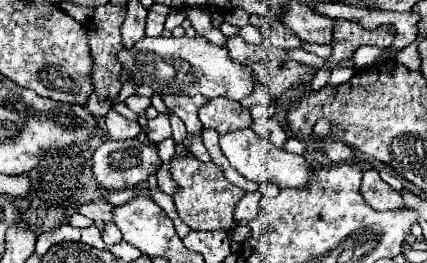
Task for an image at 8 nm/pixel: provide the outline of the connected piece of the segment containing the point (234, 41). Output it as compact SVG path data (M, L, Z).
M228 36L226 38L228 56L234 62L240 62L242 66L248 66L260 82L264 82L272 96L280 96L290 86L296 84L310 84L316 68L302 66L300 62L290 60L282 48L274 46L252 46L246 44L240 36Z

